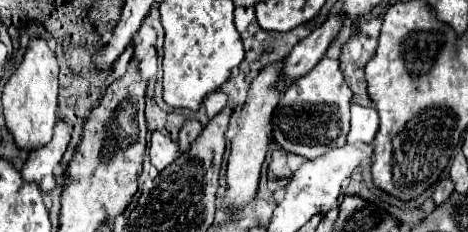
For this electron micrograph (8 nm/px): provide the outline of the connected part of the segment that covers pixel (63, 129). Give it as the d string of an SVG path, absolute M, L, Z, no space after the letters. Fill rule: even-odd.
M58 119L50 143L30 151L28 161L22 167L22 179L38 183L42 191L52 191L56 187L54 167L62 161L68 143L70 143L70 127L64 119Z

